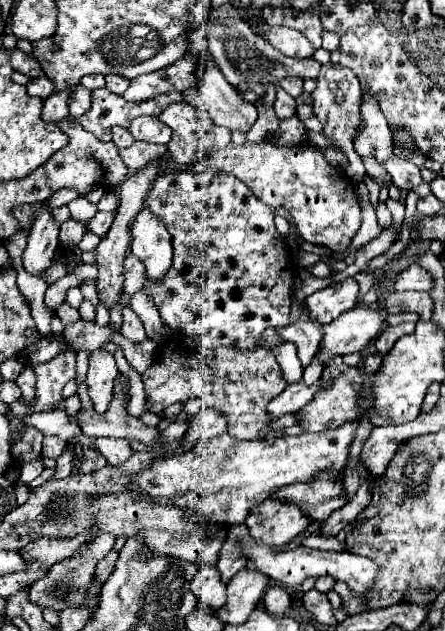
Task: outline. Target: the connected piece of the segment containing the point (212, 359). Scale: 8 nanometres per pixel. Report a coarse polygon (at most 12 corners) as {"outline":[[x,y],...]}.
{"outline":[[174,337],[142,373],[160,415],[200,397],[236,439],[278,437],[266,405],[284,391],[272,347],[196,349]]}

